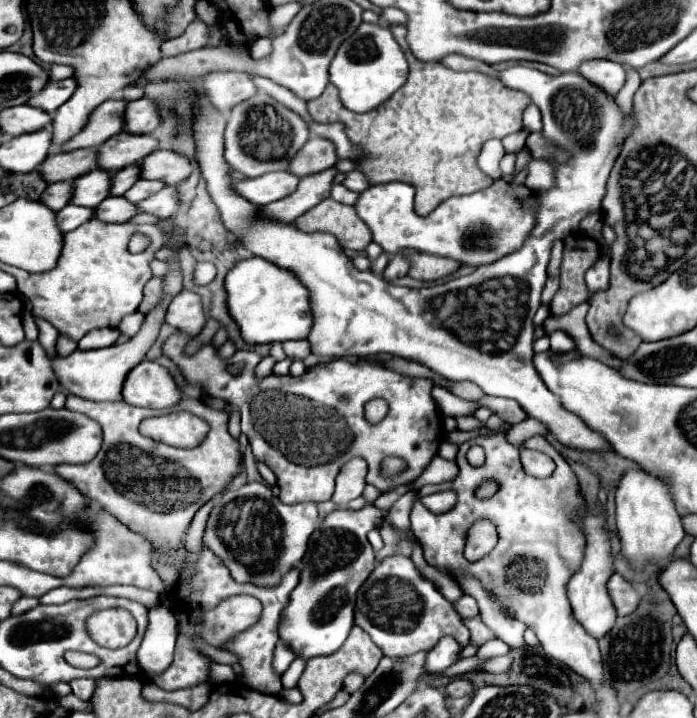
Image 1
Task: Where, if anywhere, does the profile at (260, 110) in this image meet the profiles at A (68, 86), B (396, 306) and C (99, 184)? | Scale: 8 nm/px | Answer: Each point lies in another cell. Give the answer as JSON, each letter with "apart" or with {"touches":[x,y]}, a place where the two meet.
{"A":"apart","B":{"touches":[225,144]},"C":"apart"}

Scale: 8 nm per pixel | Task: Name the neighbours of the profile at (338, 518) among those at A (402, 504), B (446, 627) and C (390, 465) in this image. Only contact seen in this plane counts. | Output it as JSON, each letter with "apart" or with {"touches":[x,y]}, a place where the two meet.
{"A":{"touches":[390,517]},"B":{"touches":[358,590]},"C":"apart"}

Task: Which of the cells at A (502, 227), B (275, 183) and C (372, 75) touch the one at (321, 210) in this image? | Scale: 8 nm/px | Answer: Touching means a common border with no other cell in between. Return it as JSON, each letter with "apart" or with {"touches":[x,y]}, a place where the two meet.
{"A":{"touches":[364,222]},"B":"apart","C":"apart"}

